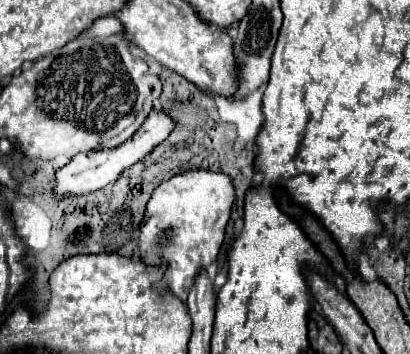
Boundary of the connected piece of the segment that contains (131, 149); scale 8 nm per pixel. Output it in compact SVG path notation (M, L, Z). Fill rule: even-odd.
M154 109L150 113L150 117L144 121L144 125L140 125L140 129L124 143L120 143L118 147L112 147L112 149L102 149L102 151L92 151L92 153L86 153L86 155L76 155L68 165L64 165L58 173L56 173L56 193L58 197L70 193L74 197L80 197L80 195L86 195L90 191L96 191L96 189L102 189L106 187L108 183L114 183L118 179L118 175L128 169L130 165L138 163L142 157L146 157L158 143L162 143L170 131L174 129L174 121L172 117L168 117L168 113L162 113L158 109Z

